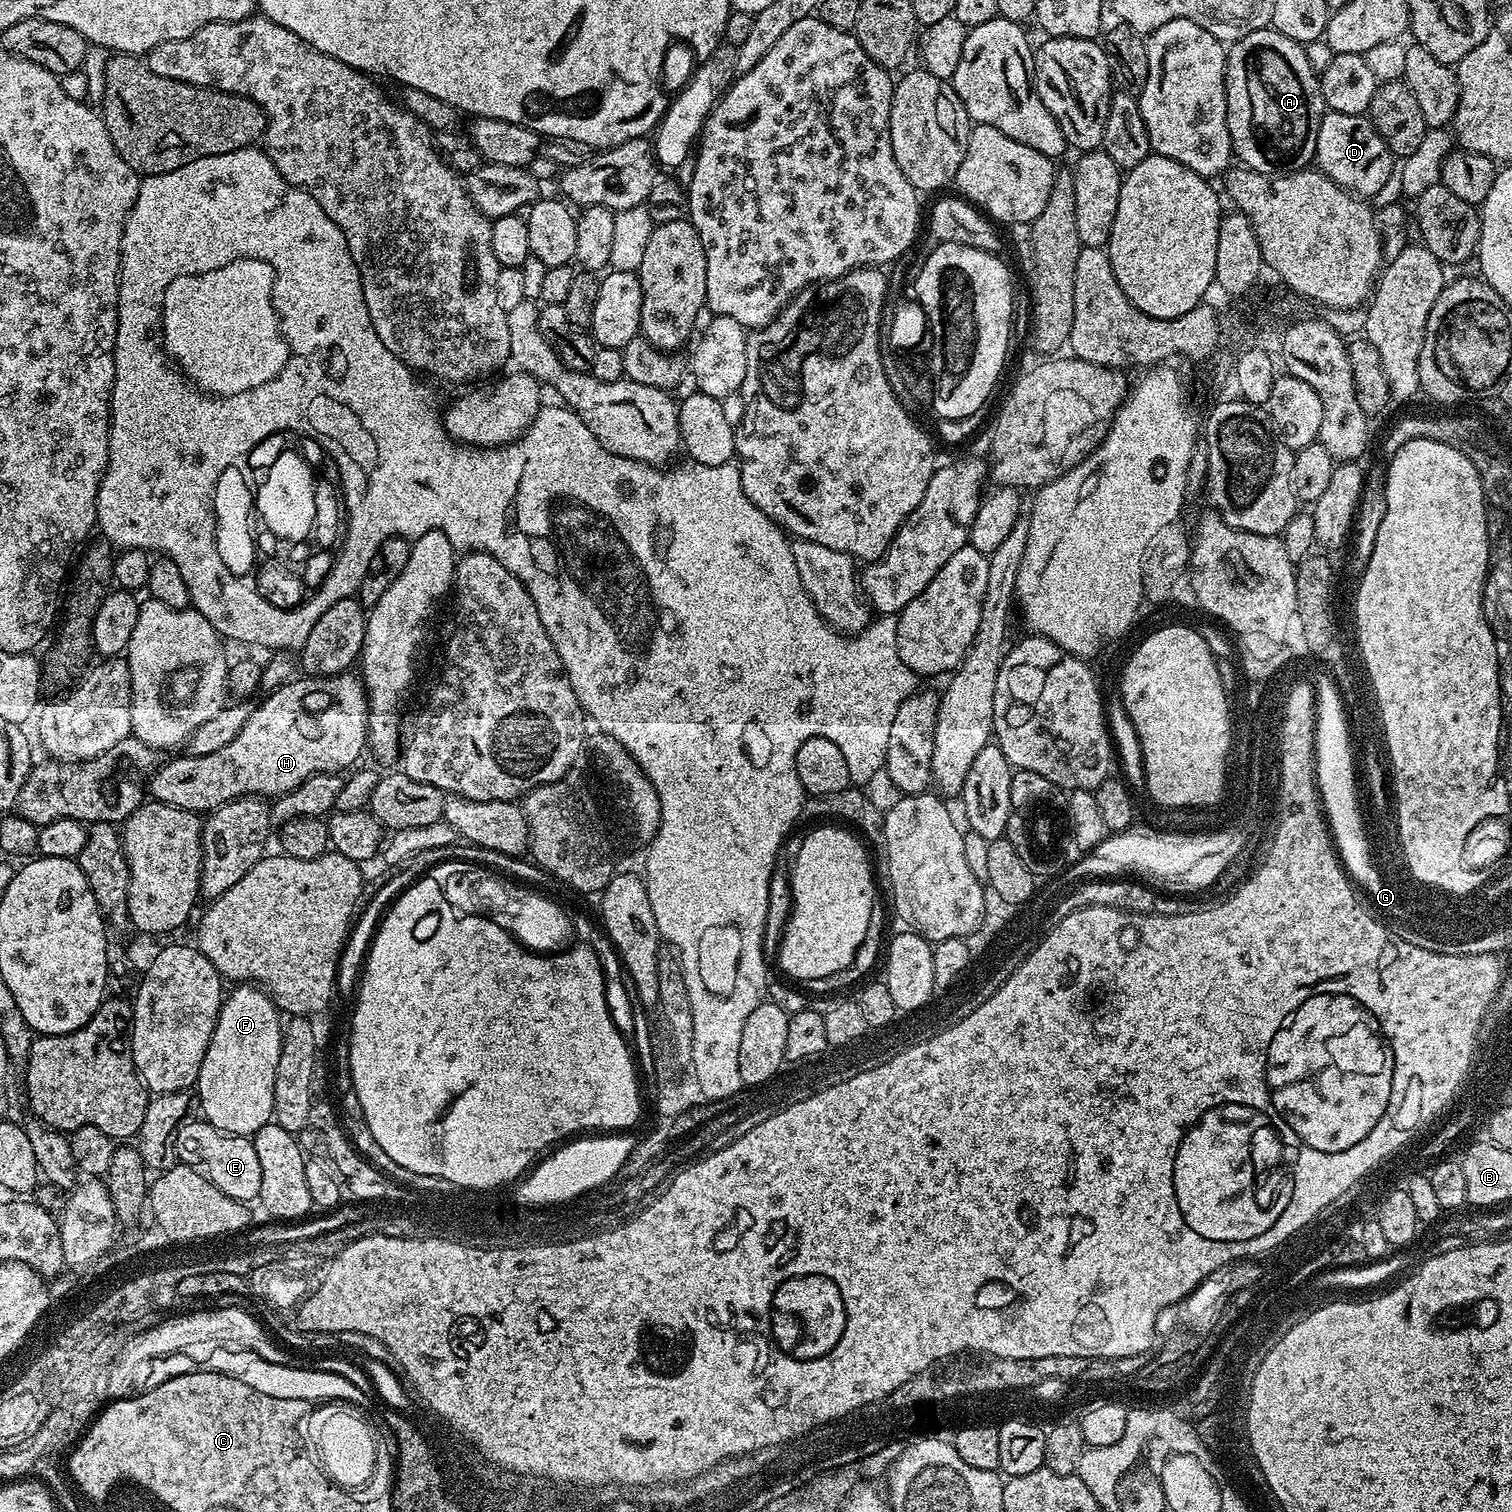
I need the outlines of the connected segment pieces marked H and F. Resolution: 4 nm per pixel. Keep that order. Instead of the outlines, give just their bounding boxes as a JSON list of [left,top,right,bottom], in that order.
[[146,670,368,814],[194,986,284,1136]]

